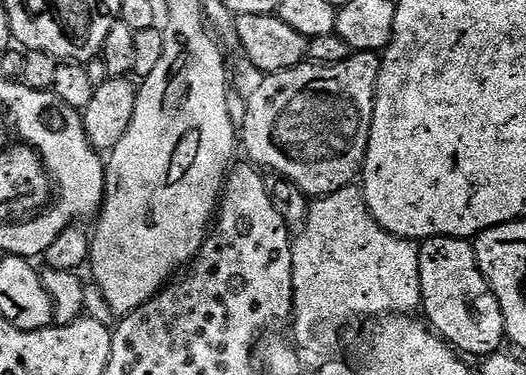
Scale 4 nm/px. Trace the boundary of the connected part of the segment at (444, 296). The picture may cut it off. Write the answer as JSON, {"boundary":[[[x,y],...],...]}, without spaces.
{"boundary":[[[434,236],[419,244],[421,305],[426,323],[464,357],[486,358],[500,351],[507,340],[501,302],[493,294],[485,274],[481,274],[470,239]]]}

